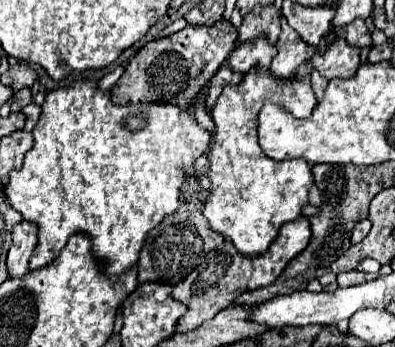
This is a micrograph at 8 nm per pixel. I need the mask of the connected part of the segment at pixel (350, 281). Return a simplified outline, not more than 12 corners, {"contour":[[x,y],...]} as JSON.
{"contour":[[359,270],[341,272],[339,286],[357,286],[377,278],[377,274],[365,274]]}

